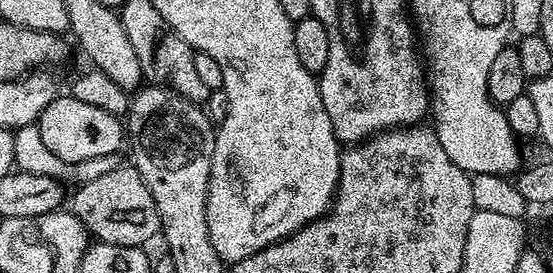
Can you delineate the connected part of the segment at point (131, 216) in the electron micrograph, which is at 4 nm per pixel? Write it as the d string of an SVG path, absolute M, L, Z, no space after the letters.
M125 164L114 172L103 173L96 180L77 185L74 190L70 194L71 213L88 229L89 235L99 241L119 246L147 247L148 241L160 234L160 217L154 196L150 196L150 188L146 188L135 166Z

